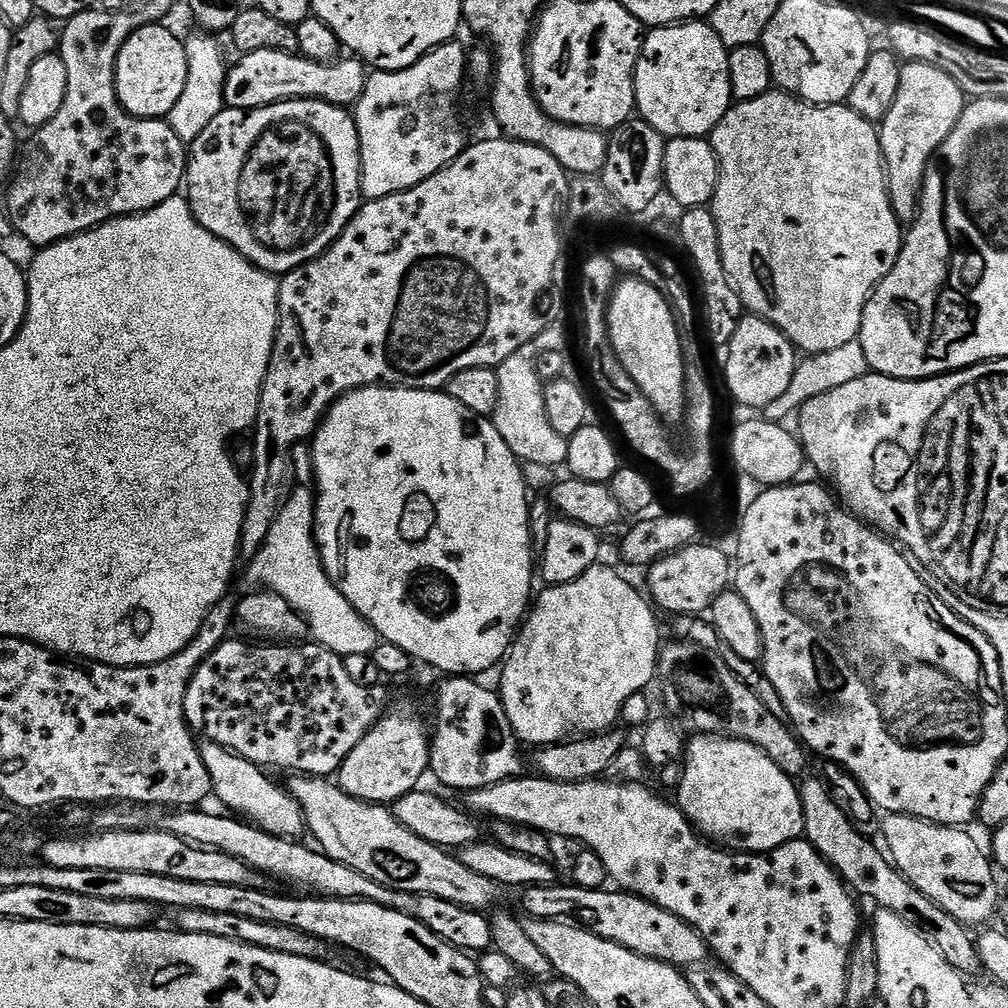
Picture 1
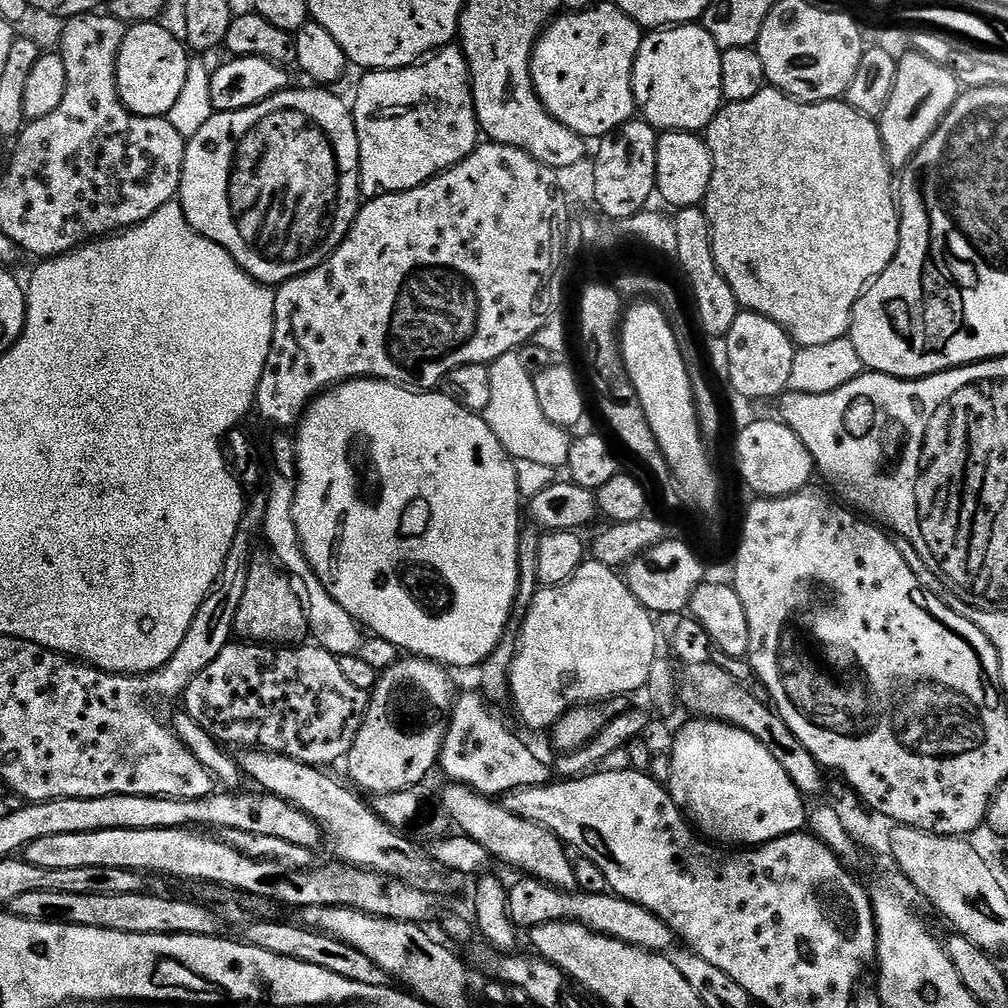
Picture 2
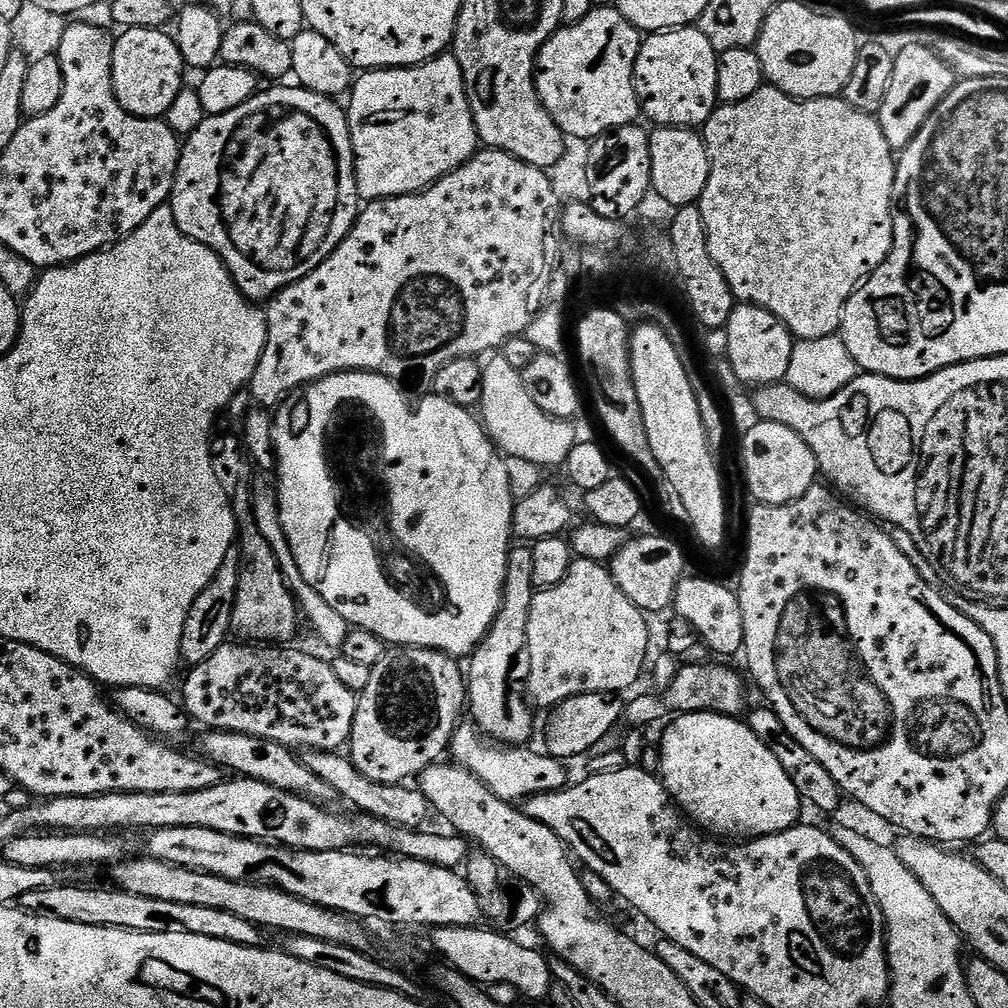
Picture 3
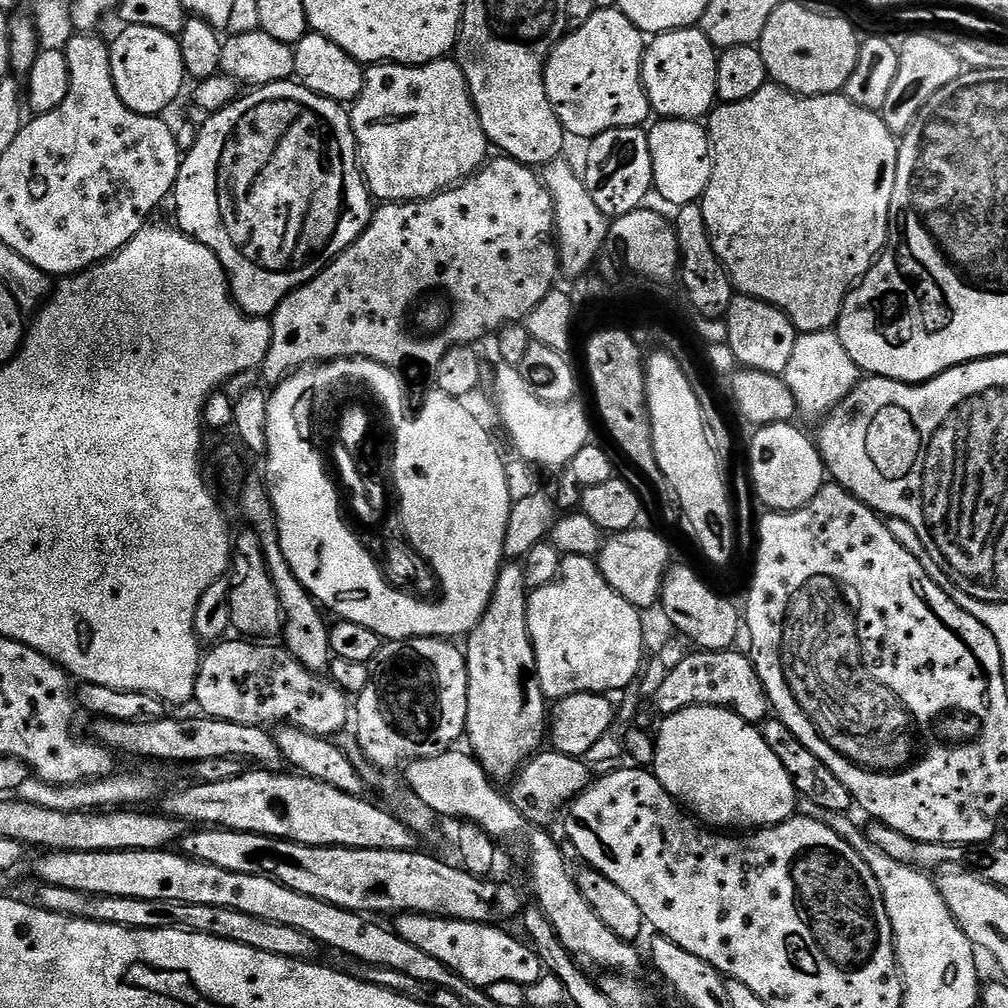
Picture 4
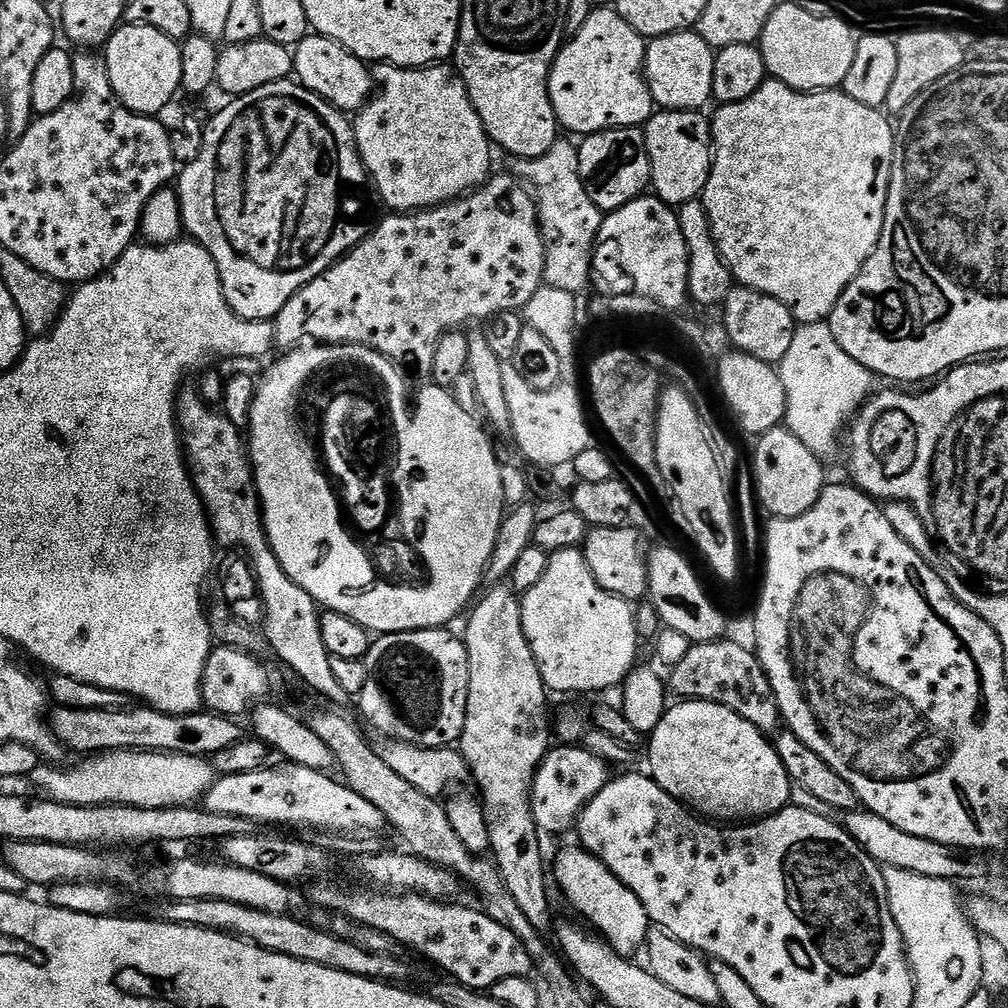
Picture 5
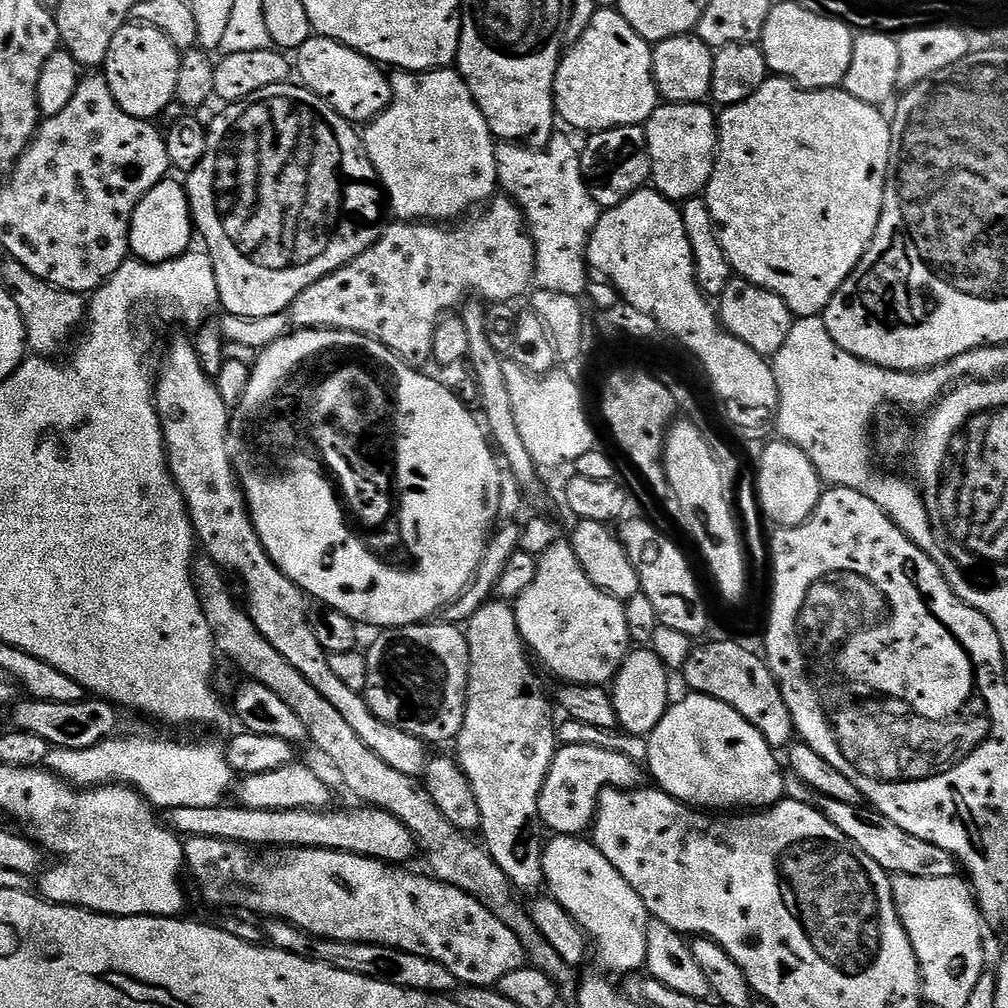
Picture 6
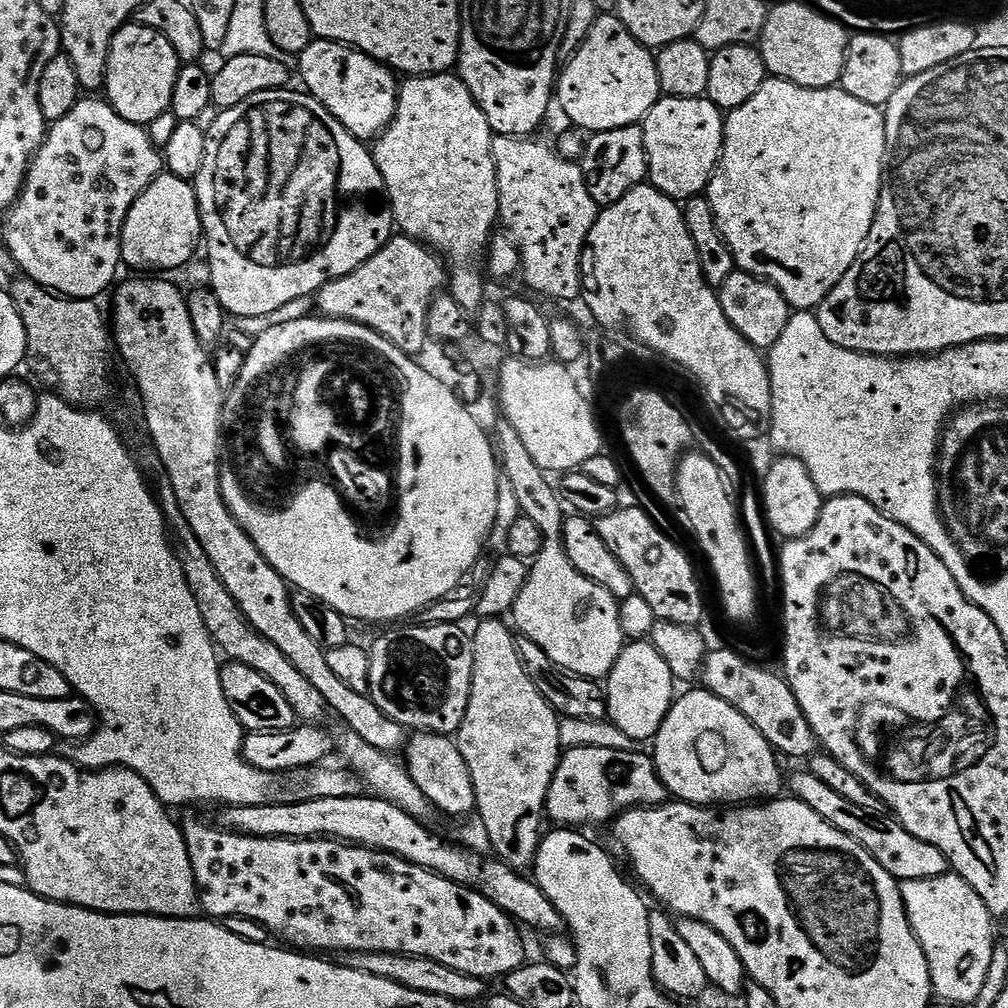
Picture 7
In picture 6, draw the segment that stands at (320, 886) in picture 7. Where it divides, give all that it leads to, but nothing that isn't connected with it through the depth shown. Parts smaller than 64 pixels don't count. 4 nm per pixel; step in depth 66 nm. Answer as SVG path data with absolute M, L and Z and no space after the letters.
M191 838L184 845L184 862L187 871L190 874L192 872L193 876L200 882L200 888L204 891L205 898L212 904L237 904L240 908L249 908L250 911L257 912L260 918L275 918L290 922L294 926L306 930L311 936L321 940L381 944L387 948L397 948L403 952L418 954L422 958L433 960L442 966L446 966L446 970L450 970L450 974L454 974L457 982L464 986L475 986L478 988L496 986L502 978L506 977L506 974L525 967L524 947L522 942L518 942L518 938L514 934L514 930L510 930L510 926L498 922L498 918L494 918L494 914L489 908L482 906L482 902L478 902L470 894L466 894L461 888L456 888L452 884L443 884L441 880L435 879L431 875L415 876L412 872L404 872L408 870L397 870L393 865L386 864L382 860L372 860L369 856L359 856L349 852L335 852L329 848L286 848L279 854L265 855L268 856L265 860L256 860L253 864L252 855L254 855L254 852L251 847L235 844L234 842L226 842L218 838Z

